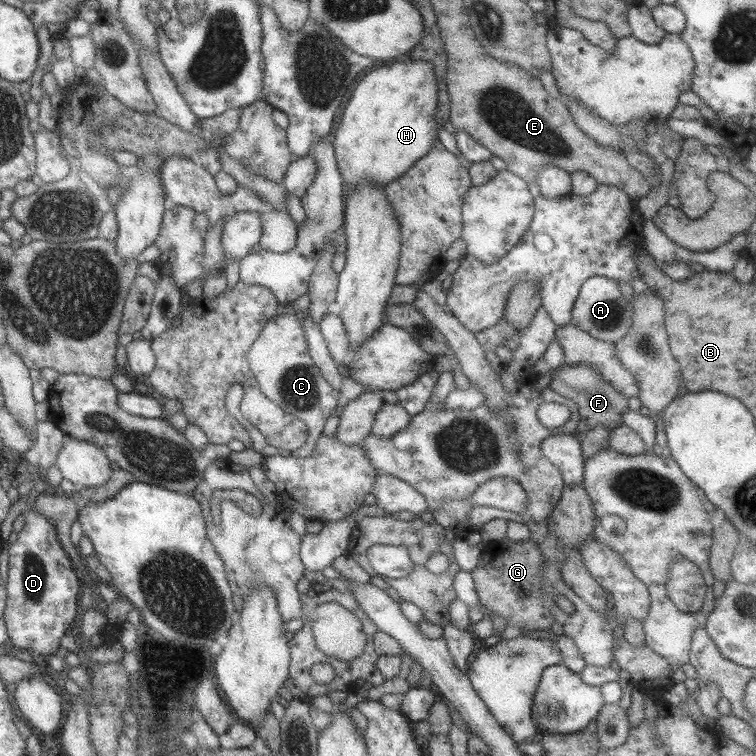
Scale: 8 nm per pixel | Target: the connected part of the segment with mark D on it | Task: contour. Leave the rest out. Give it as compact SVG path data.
M23 505L25 523L14 542L7 541L6 601L2 613L8 641L31 655L61 653L59 639L78 612L79 584L72 561L58 540L55 523Z

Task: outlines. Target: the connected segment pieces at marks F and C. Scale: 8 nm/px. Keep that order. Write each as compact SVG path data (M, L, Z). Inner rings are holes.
M563 363L553 368L550 373L551 381L547 384L553 390L565 398L573 401L577 406L579 422L575 428L575 436L581 437L594 426L603 425L614 429L623 424L622 414L627 412L627 397L619 394L613 386L603 380L599 372L595 372L589 364L567 364Z
M296 313L273 315L263 325L263 328L257 334L257 338L253 340L246 357L249 370L255 377L259 390L287 414L299 418L306 425L307 440L304 445L301 445L301 448L294 451L279 450L269 445L266 438L255 427L248 424L240 414L239 404L244 393L240 384L233 384L227 390L224 405L228 414L233 416L249 433L252 439L250 447L255 452L260 452L264 457L278 454L305 458L305 456L311 455L317 439L322 434L321 431L327 418L337 406L339 393L325 381L325 377L321 375L321 371L313 364L309 356L307 342L305 342L305 332L303 332L303 326L301 326L301 314L299 316Z

